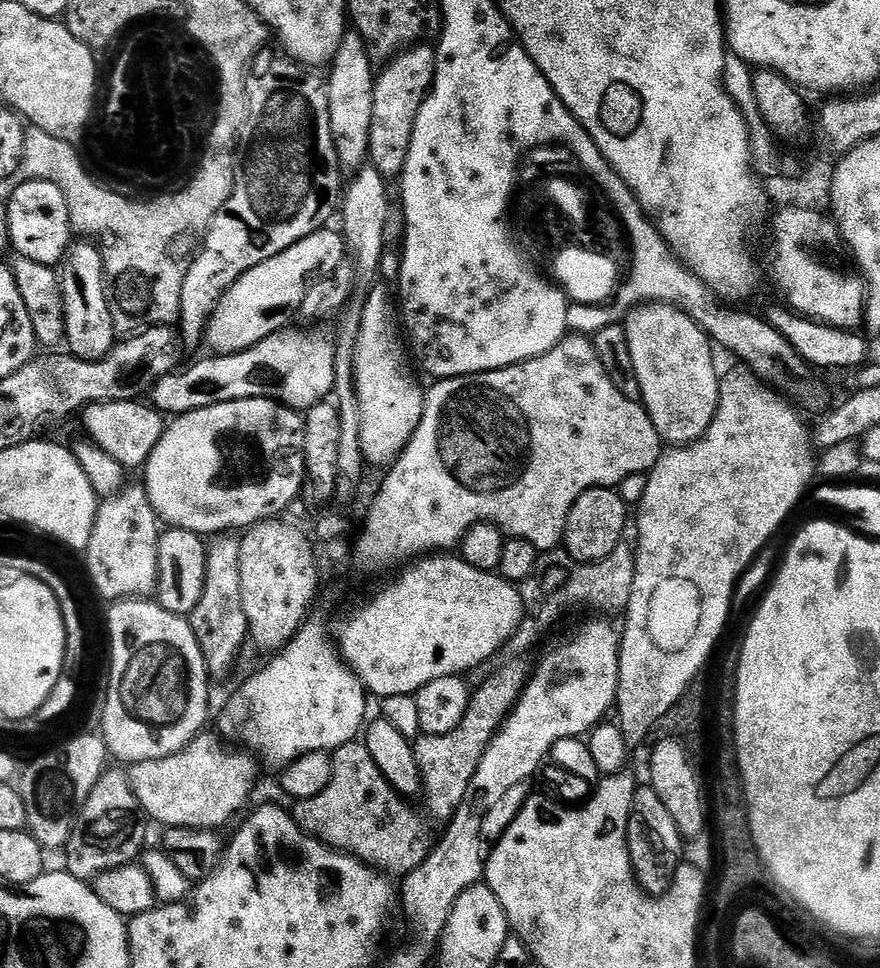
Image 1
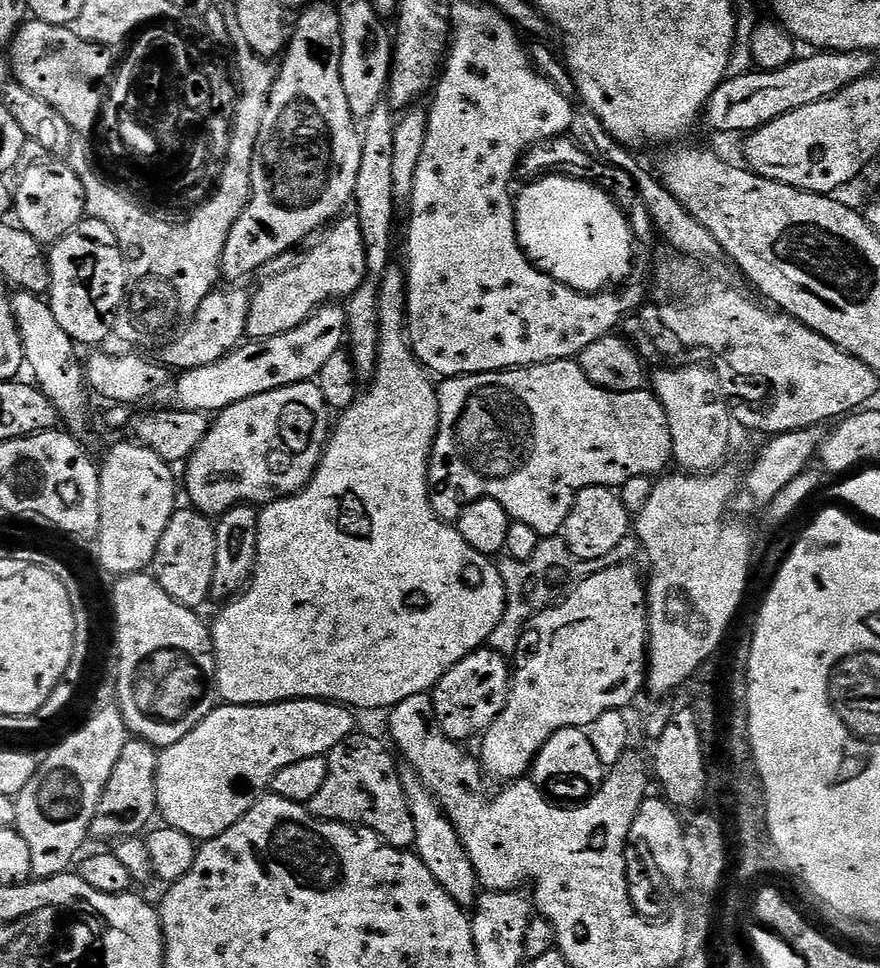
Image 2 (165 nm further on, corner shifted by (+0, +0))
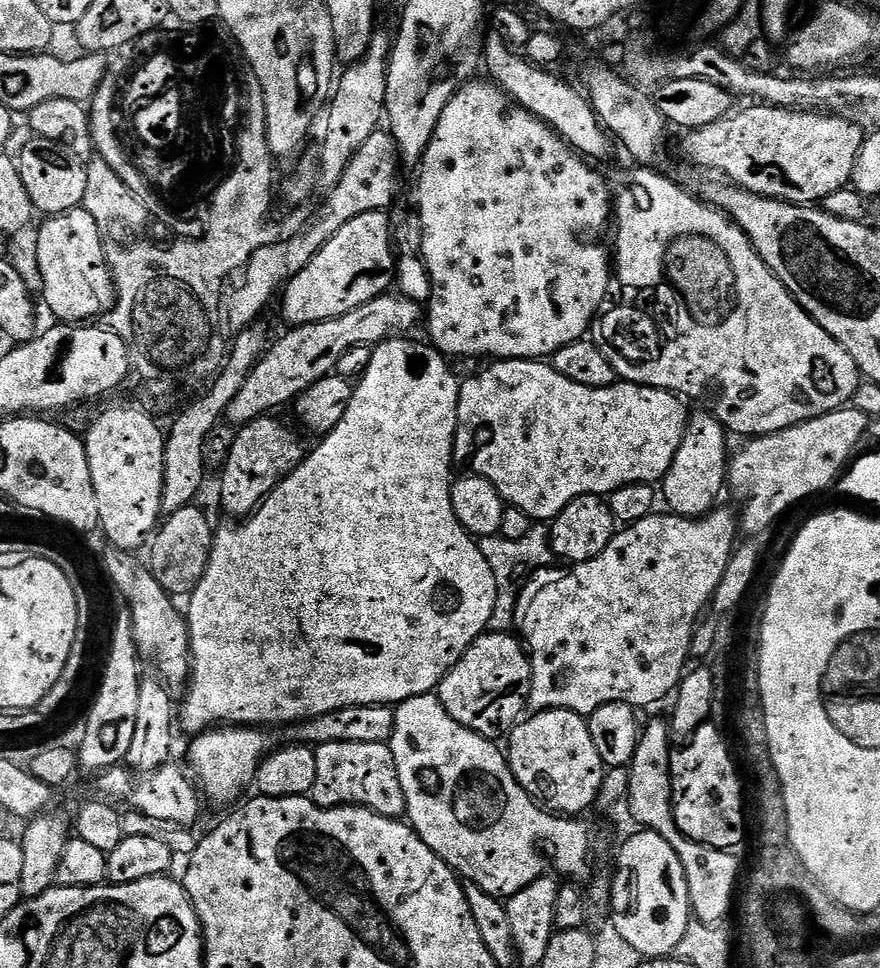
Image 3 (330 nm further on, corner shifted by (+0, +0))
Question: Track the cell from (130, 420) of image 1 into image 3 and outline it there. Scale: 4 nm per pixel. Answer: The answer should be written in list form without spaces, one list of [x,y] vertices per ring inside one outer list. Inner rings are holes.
[[[385,294],[366,302],[366,306],[358,306],[358,310],[350,310],[350,314],[342,314],[338,318],[323,320],[317,324],[293,327],[288,330],[292,332],[286,333],[277,344],[275,341],[270,350],[265,351],[246,378],[242,390],[234,394],[234,402],[230,402],[226,413],[227,423],[243,426],[260,416],[275,413],[275,408],[280,408],[283,404],[291,405],[296,397],[314,386],[314,382],[318,382],[323,376],[333,375],[346,350],[354,350],[358,346],[375,346],[397,334],[411,333],[408,331],[419,320],[421,323],[422,308],[417,301],[399,294]]]

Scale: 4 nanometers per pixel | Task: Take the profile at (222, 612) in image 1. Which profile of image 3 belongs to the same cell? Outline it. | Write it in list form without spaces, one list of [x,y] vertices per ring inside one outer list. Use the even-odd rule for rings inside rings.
[[[275,415],[260,416],[254,422],[243,425],[240,432],[232,440],[228,448],[228,457],[224,460],[224,473],[220,476],[220,504],[229,512],[232,518],[247,518],[268,499],[268,495],[274,491],[286,477],[294,471],[306,455],[306,447],[300,441],[296,432],[291,432],[280,420],[275,420]]]

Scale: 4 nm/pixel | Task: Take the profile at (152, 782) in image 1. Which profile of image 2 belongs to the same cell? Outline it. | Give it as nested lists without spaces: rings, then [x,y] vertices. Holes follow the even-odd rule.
[[[283,700],[277,704],[221,703],[213,708],[186,738],[160,752],[156,771],[156,807],[163,823],[182,830],[197,842],[213,840],[234,826],[260,797],[271,789],[272,779],[282,766],[302,758],[327,757],[346,737],[357,731],[353,709],[326,700]]]

